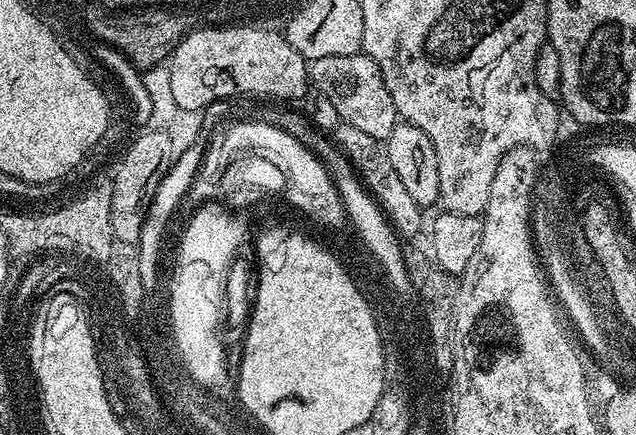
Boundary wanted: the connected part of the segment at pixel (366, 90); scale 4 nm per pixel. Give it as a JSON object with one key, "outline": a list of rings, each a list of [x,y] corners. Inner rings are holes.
{"outline":[[[363,53],[346,57],[318,57],[310,63],[310,83],[321,96],[329,99],[340,114],[341,120],[354,129],[362,129],[369,137],[386,141],[390,133],[394,133],[398,116],[394,109],[394,101],[390,101],[390,89],[386,89],[386,81],[382,81],[382,73],[378,73],[378,65],[374,65],[371,57]]]}

